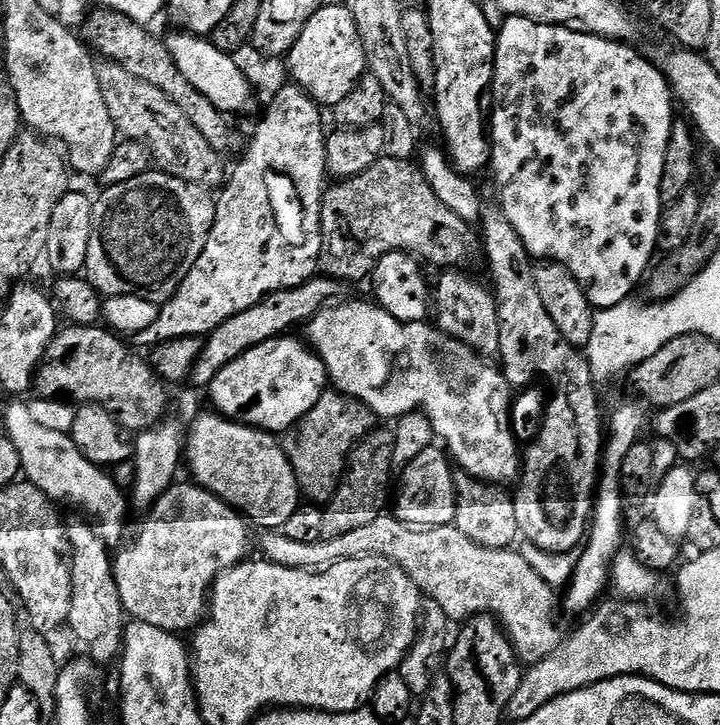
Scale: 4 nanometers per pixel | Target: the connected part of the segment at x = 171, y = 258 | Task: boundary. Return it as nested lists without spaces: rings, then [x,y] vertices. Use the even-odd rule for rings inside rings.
[[[163,170],[143,172],[121,184],[107,185],[103,191],[104,193],[90,205],[92,214],[90,218],[90,246],[86,246],[86,262],[84,263],[84,272],[88,283],[104,298],[110,296],[133,296],[163,306],[176,293],[178,286],[186,278],[186,274],[190,274],[194,262],[198,262],[198,258],[206,246],[208,235],[214,226],[214,218],[216,217],[216,200],[213,193],[207,188],[200,187],[199,184],[191,184],[177,176],[170,176]]]

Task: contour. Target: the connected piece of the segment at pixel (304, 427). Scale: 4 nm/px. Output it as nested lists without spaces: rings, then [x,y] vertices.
[[[339,390],[325,391],[324,397],[287,433],[282,447],[288,455],[303,499],[316,506],[327,505],[342,483],[353,448],[377,427],[378,417],[370,406]]]

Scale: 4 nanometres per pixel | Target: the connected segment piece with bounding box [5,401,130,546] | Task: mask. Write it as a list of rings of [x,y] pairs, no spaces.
[[[14,402],[6,412],[6,434],[18,450],[20,465],[25,479],[54,501],[66,500],[82,506],[94,519],[98,520],[96,530],[107,545],[112,546],[124,524],[124,514],[128,508],[127,495],[106,474],[99,465],[90,463],[69,433],[48,430],[31,418],[27,403]]]

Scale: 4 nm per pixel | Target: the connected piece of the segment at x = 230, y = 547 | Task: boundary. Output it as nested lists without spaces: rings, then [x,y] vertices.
[[[174,483],[147,509],[145,516],[148,517],[141,524],[136,541],[126,545],[120,553],[116,552],[112,565],[125,613],[132,620],[141,620],[173,634],[191,633],[203,621],[212,585],[220,573],[245,563],[249,559],[248,547],[254,544],[248,537],[249,521],[241,513],[219,500],[214,493],[195,483],[187,483]]]

